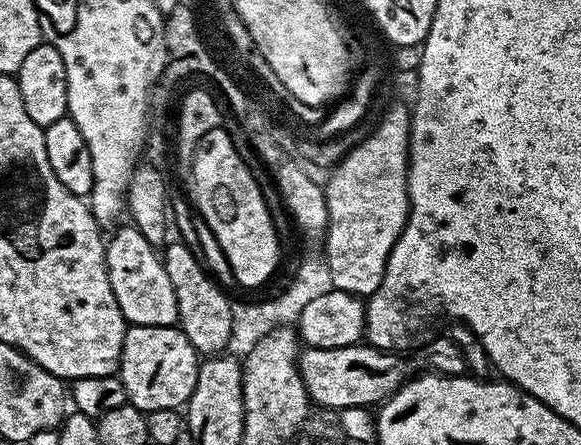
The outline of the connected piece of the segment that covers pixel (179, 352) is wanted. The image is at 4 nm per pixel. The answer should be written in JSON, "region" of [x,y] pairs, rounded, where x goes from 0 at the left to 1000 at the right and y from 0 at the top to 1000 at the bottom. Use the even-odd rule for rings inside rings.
{"region":[[[241,733],[219,735],[207,843],[217,870],[217,894],[243,926],[312,919],[337,876],[344,796],[324,769],[312,735]]]}

